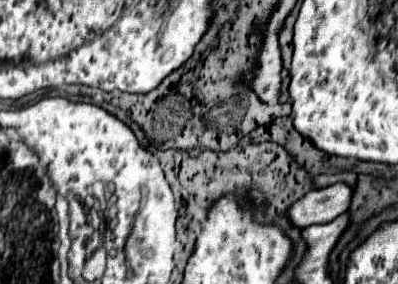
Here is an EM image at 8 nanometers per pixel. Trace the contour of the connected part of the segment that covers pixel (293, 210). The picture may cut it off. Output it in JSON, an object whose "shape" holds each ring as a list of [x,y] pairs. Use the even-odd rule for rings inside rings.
{"shape":[[[333,184],[321,190],[311,190],[293,202],[287,210],[287,218],[295,228],[307,228],[311,224],[327,224],[339,214],[347,212],[351,202],[351,188],[345,184]]]}

